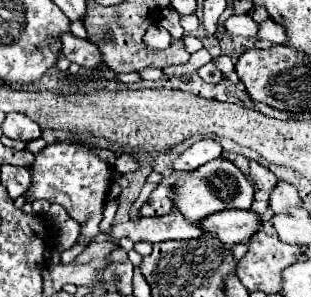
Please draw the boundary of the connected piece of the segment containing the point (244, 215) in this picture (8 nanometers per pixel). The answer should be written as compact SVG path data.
M227 210L215 212L197 224L223 244L239 244L247 242L261 228L261 218L253 210Z

